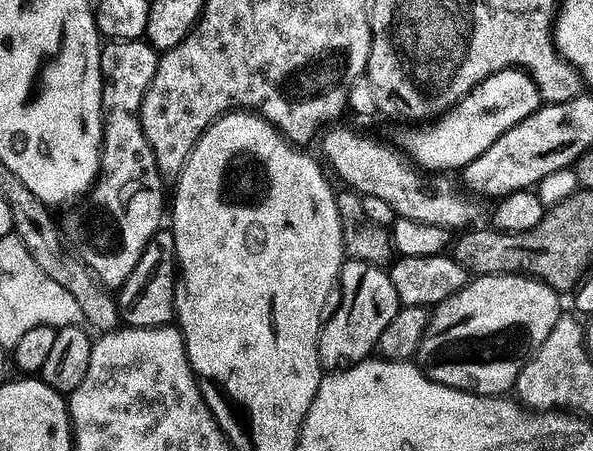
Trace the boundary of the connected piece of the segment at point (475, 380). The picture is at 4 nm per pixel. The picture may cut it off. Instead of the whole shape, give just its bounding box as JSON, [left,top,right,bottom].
[418,276,562,397]

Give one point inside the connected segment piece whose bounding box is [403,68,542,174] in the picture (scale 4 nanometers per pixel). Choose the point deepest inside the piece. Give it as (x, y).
(464, 133)

